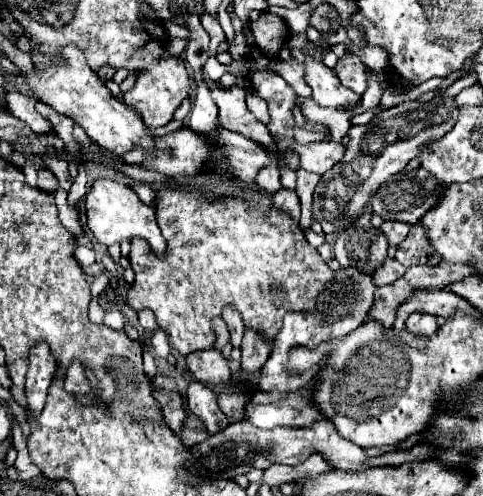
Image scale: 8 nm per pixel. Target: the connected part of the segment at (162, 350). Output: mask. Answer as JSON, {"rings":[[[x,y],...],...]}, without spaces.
{"rings":[[[155,331],[153,333],[153,337],[149,339],[149,345],[151,345],[151,351],[157,355],[157,357],[163,357],[163,359],[167,359],[169,357],[169,353],[171,353],[171,347],[169,347],[169,341],[167,341],[167,337],[165,337],[165,333],[163,331]]]}

